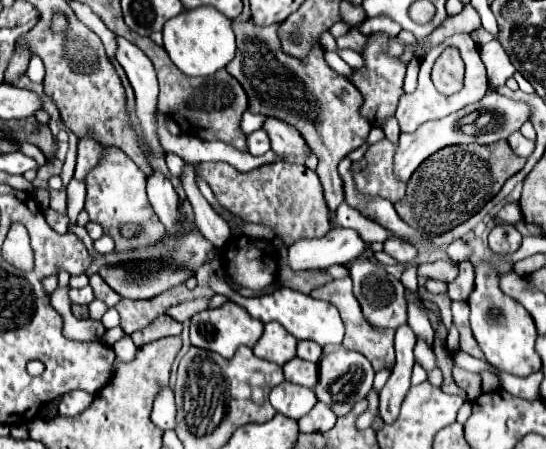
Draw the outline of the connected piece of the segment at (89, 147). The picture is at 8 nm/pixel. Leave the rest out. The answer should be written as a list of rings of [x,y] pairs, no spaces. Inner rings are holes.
[[[88,135],[84,139],[78,139],[78,159],[76,159],[76,179],[84,179],[88,173],[88,167],[94,167],[100,157],[102,157],[104,145],[96,143],[96,139],[88,139]]]

